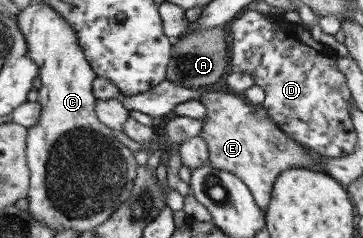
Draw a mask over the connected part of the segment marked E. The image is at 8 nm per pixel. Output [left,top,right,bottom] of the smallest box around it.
[199,88,322,211]

